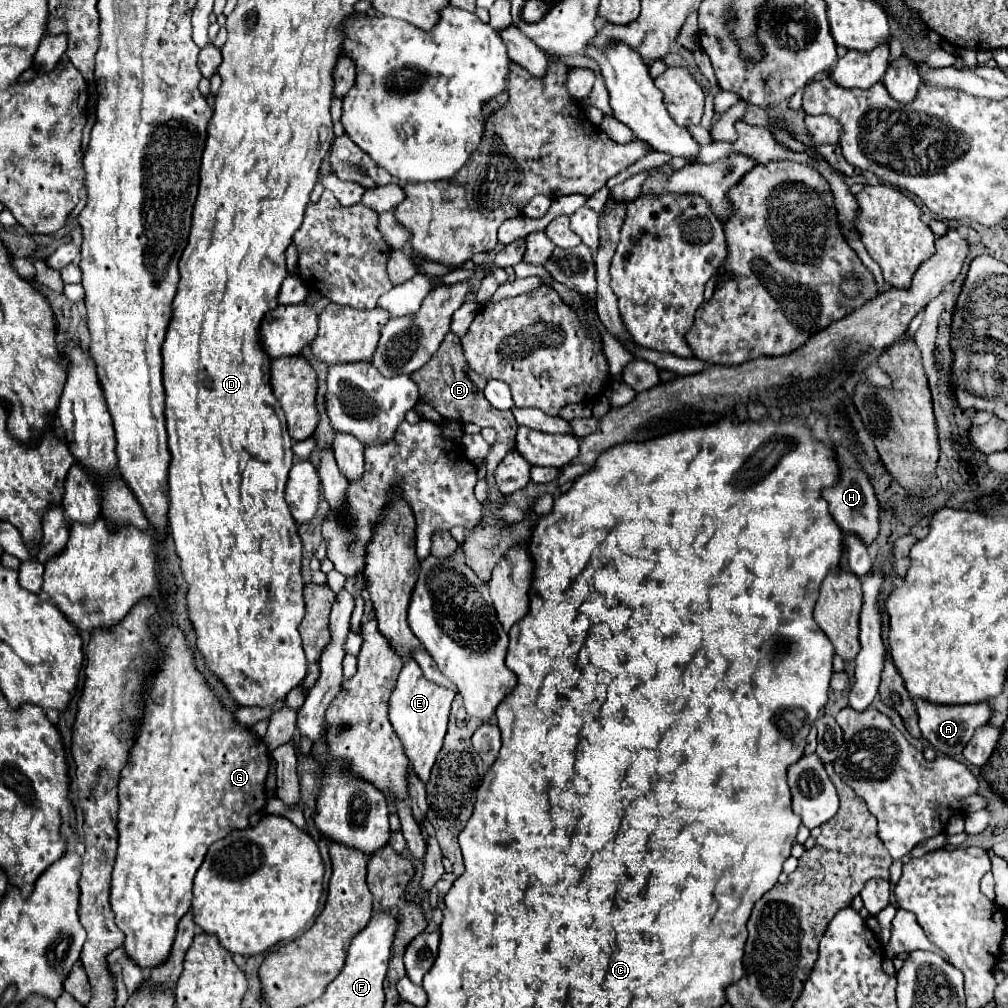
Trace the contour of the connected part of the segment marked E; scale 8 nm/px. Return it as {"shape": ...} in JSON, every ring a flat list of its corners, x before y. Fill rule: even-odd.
{"shape":[[414,659,404,663,398,683,390,695,388,719,394,727,394,733,398,735,398,739,404,745,406,757,410,759,410,765,412,765,412,771,418,775,418,779,422,779,422,783,428,783,430,771,438,757,438,751,442,749,442,739,446,735,448,713,450,713,454,695,456,695,454,691,426,681,420,667,414,663]]}

